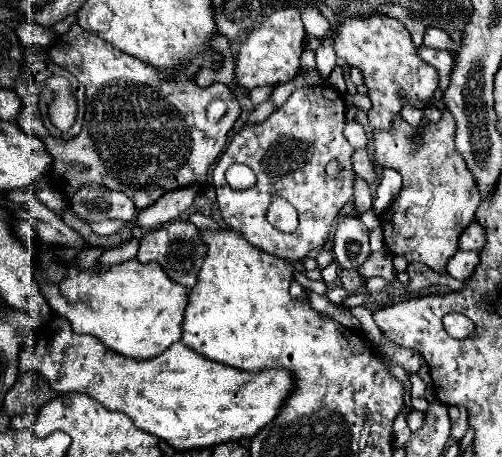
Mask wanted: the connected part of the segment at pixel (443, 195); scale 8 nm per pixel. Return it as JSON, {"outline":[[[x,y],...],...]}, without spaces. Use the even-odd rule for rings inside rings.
{"outline":[[[442,109],[442,116],[439,122],[428,122],[419,127],[407,124],[401,120],[397,128],[391,128],[389,132],[373,132],[373,144],[375,144],[375,162],[385,168],[393,168],[403,176],[403,188],[399,196],[393,200],[393,204],[379,216],[383,236],[385,236],[385,246],[393,256],[405,256],[407,262],[421,262],[429,268],[433,268],[439,274],[447,274],[445,266],[447,260],[459,250],[459,236],[461,232],[473,222],[475,210],[479,208],[481,196],[477,192],[477,184],[473,184],[473,176],[469,176],[469,170],[465,168],[465,162],[461,156],[457,156],[455,150],[456,123],[448,109]],[[411,136],[423,136],[423,146],[413,148],[409,144]]]}

